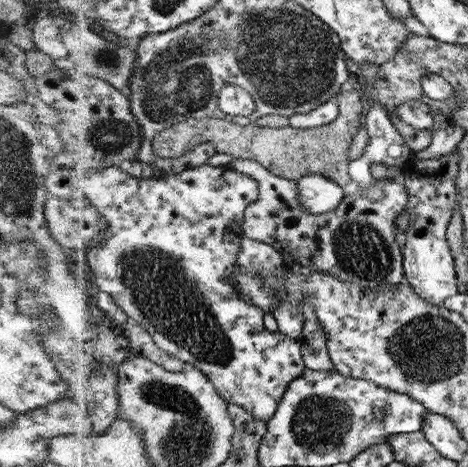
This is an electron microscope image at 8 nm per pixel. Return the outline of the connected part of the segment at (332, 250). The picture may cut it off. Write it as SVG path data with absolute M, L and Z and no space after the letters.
M235 158L230 165L239 173L247 173L249 177L254 177L255 181L259 182L258 200L248 205L246 209L245 237L275 247L279 253L282 253L286 266L295 271L295 274L307 276L315 272L324 272L367 290L393 287L403 279L402 247L397 246L395 242L394 227L396 215L406 206L406 191L399 179L374 179L370 186L358 187L350 195L344 195L334 210L313 215L300 203L298 180L279 177L255 160Z

